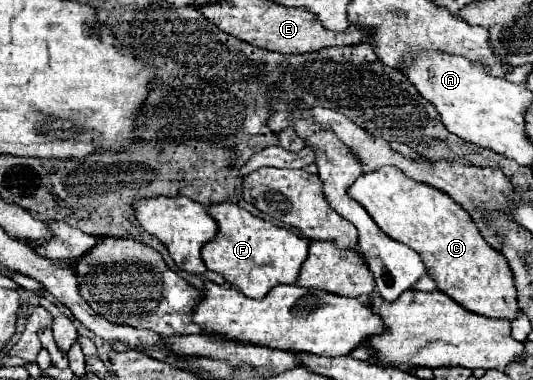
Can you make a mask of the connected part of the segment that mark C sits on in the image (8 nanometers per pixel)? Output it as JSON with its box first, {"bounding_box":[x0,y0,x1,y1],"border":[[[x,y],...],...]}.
{"bounding_box":[348,167,516,317],"border":[[[382,167],[362,173],[348,189],[348,195],[366,207],[368,215],[384,233],[420,253],[428,273],[436,279],[438,289],[448,293],[448,297],[468,311],[486,317],[516,317],[516,287],[512,279],[514,275],[506,265],[506,257],[488,245],[482,233],[478,233],[472,217],[458,207],[458,203],[450,201],[446,193],[430,185],[422,185],[420,181],[410,181],[410,177],[394,167]]]}

